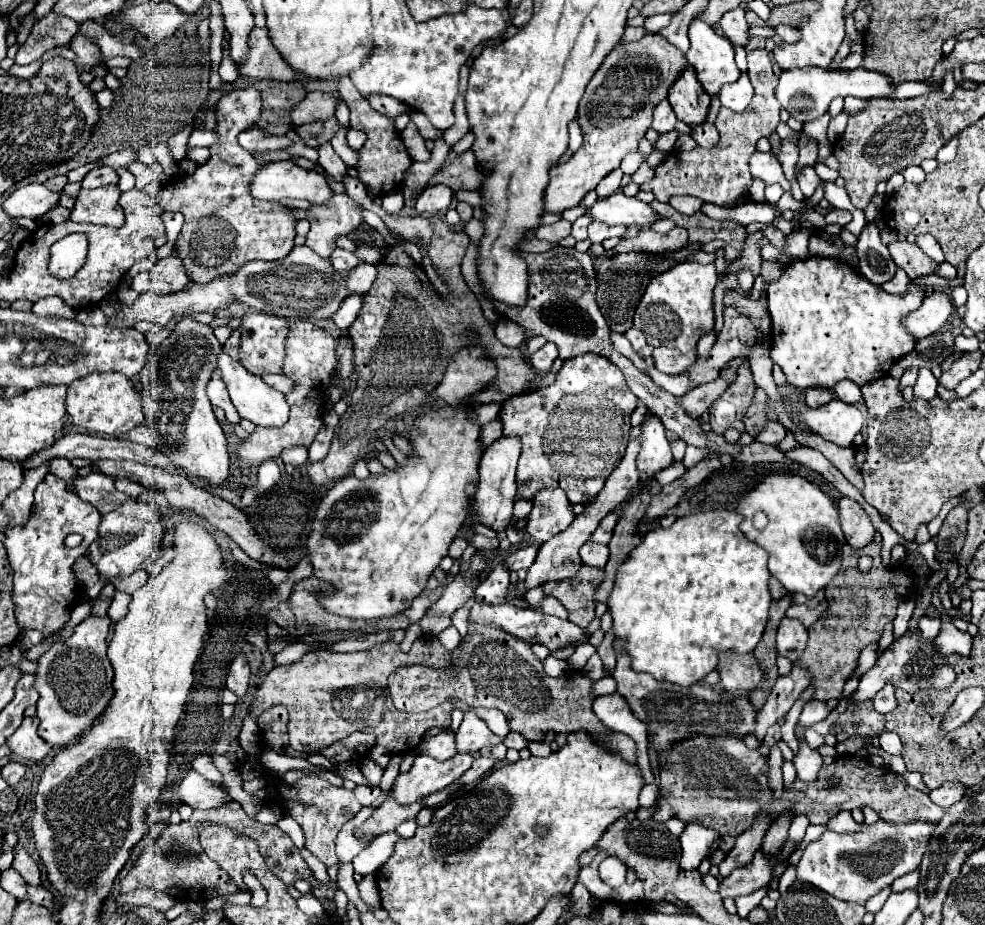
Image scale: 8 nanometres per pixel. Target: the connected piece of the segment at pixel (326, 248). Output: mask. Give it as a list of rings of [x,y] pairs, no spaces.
[[[334,194],[326,204],[312,206],[308,212],[310,232],[306,236],[306,246],[318,256],[330,258],[336,248],[336,238],[350,234],[360,226],[360,204],[356,204],[348,194]]]

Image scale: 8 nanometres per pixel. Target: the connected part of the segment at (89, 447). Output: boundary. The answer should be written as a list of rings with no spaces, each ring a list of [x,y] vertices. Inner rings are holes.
[[[64,434],[60,440],[56,440],[54,446],[46,448],[44,452],[38,452],[38,456],[30,458],[30,464],[24,464],[24,468],[34,468],[34,464],[42,464],[46,460],[54,460],[54,458],[86,458],[86,460],[102,460],[102,458],[110,458],[110,460],[134,460],[146,466],[160,466],[160,468],[168,468],[170,472],[178,472],[174,470],[174,466],[166,460],[166,456],[162,456],[160,452],[154,452],[142,444],[136,442],[126,442],[126,440],[118,440],[118,438],[100,438],[100,436],[90,436],[90,434]]]

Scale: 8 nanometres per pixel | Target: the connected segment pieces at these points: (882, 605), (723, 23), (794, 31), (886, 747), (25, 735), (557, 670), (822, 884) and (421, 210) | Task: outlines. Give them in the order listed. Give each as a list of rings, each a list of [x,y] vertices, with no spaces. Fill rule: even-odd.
[[[880,534],[876,540],[862,550],[844,548],[848,556],[842,554],[842,566],[838,576],[826,588],[828,610],[826,614],[808,628],[808,646],[800,656],[800,662],[812,672],[812,684],[818,686],[814,698],[826,702],[830,698],[840,698],[844,682],[850,678],[858,664],[858,654],[872,642],[878,642],[884,626],[894,620],[896,608],[914,592],[914,578],[898,568],[886,568],[880,562]],[[868,554],[874,560],[870,572],[858,572],[858,558]]]
[[[734,8],[730,12],[726,12],[726,16],[722,16],[720,20],[720,28],[724,30],[724,36],[730,40],[732,46],[746,46],[750,36],[748,36],[748,22],[744,18],[744,8]]]
[[[778,25],[774,27],[774,31],[780,38],[782,38],[784,44],[796,44],[796,42],[802,38],[802,34],[800,34],[798,28],[793,28],[787,25]]]
[[[882,732],[878,736],[878,740],[880,740],[880,748],[884,752],[888,752],[888,754],[900,754],[902,752],[902,742],[900,742],[898,734],[894,734],[894,732]]]
[[[36,716],[24,718],[20,728],[8,738],[6,744],[18,758],[36,762],[36,760],[42,760],[52,750],[52,746],[46,740],[42,740],[36,730],[38,730],[38,718]]]
[[[551,654],[543,661],[543,667],[549,677],[563,675],[569,670],[569,665],[566,661],[557,659]]]
[[[878,820],[874,824],[864,824],[858,832],[824,832],[816,842],[810,842],[804,848],[798,862],[798,878],[838,900],[866,904],[868,898],[890,886],[896,878],[920,866],[934,830],[936,824],[926,820],[910,820],[904,824]]]
[[[432,186],[432,188],[426,188],[418,200],[416,200],[416,214],[420,216],[436,216],[436,214],[442,214],[450,208],[450,202],[452,202],[452,190],[446,188],[446,186]]]

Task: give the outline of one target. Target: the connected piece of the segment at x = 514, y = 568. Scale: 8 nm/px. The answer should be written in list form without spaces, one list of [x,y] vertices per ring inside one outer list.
[[[524,546],[524,548],[518,548],[514,552],[510,552],[504,560],[504,568],[510,570],[510,572],[518,572],[520,568],[530,568],[534,558],[536,558],[536,546]]]

